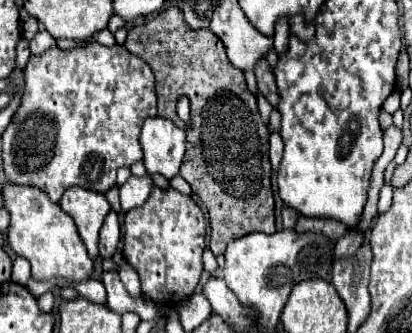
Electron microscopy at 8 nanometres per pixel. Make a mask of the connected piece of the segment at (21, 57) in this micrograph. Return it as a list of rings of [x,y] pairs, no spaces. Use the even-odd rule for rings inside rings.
[[[21,37],[16,48],[16,67],[23,69],[28,63],[30,56],[29,42],[24,37]]]

